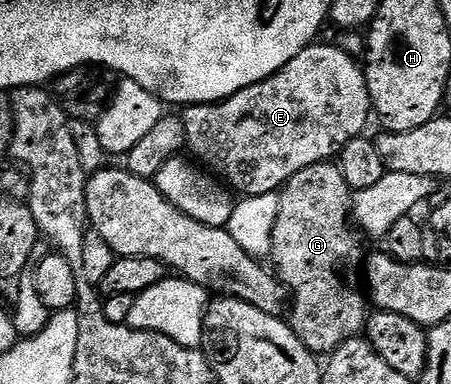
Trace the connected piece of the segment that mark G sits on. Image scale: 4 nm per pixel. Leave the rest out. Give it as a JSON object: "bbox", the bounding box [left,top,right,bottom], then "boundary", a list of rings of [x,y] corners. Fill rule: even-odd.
{"bbox":[270,162,370,354],"boundary":[[[336,162],[315,164],[306,170],[298,170],[298,174],[294,174],[294,178],[290,178],[279,193],[278,222],[274,222],[270,260],[276,263],[275,275],[280,277],[290,293],[290,323],[294,334],[298,334],[311,352],[331,354],[346,341],[357,339],[367,329],[370,315],[370,304],[365,293],[355,292],[340,277],[340,267],[360,252],[361,237],[350,219],[353,193]]]}

